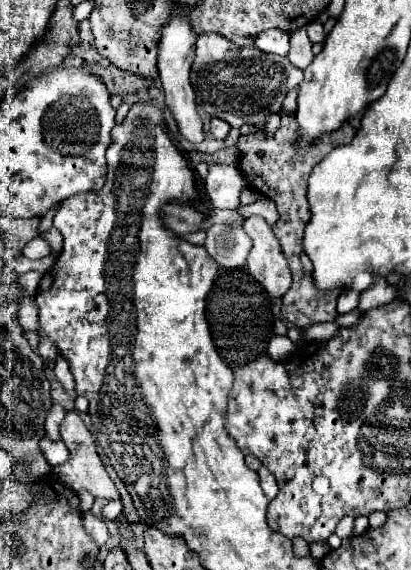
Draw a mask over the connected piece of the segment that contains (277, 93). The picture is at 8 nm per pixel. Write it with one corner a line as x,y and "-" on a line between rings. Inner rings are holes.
216,33
198,35
196,39
196,61
190,75
196,101
208,115
224,119
232,127
266,123
272,113
280,111
288,91
298,87
302,79
302,69
294,67
288,57
262,53
256,47
240,49

